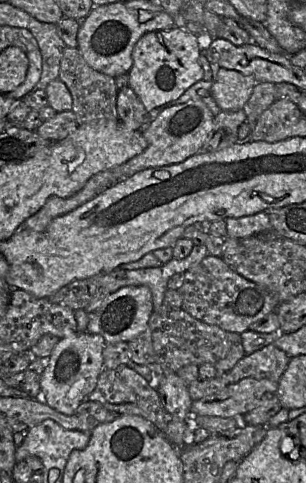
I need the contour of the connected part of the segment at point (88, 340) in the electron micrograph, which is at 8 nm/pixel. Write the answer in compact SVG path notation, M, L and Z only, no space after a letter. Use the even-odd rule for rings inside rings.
M76 332L61 338L45 362L41 376L41 396L46 404L65 415L73 415L77 408L95 389L98 377L104 369L104 338L88 332Z

